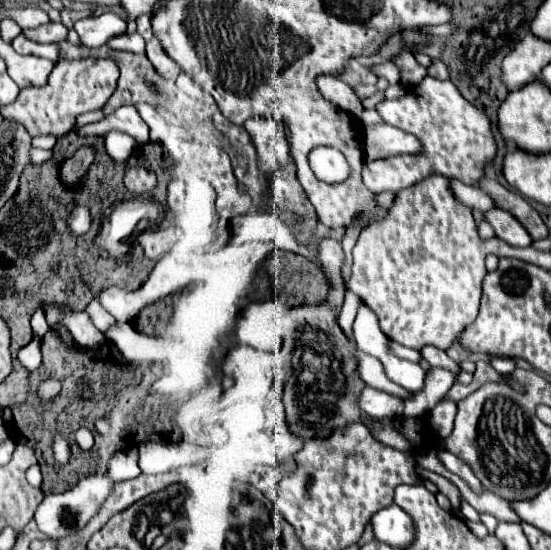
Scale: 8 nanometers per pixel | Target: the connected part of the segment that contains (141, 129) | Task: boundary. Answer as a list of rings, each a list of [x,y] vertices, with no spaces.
[[[120,106],[110,116],[106,116],[102,122],[92,124],[92,134],[104,134],[110,130],[120,130],[130,134],[138,144],[146,144],[150,140],[148,126],[138,116],[134,106]]]

